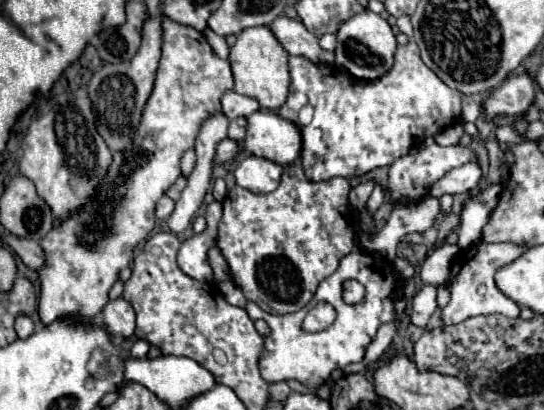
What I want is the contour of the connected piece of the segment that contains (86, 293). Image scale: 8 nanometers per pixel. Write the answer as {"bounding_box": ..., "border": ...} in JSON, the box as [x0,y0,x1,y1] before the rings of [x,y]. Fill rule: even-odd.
{"bounding_box":[39,16,233,326],"border":[[[161,16],[163,28],[163,46],[161,62],[155,76],[155,88],[149,96],[149,102],[141,116],[139,136],[133,142],[133,148],[121,154],[113,154],[113,164],[97,188],[97,196],[87,202],[75,216],[55,226],[43,238],[43,250],[47,254],[45,266],[39,270],[41,278],[41,298],[39,298],[39,318],[45,326],[61,318],[77,318],[81,322],[91,322],[97,312],[109,302],[107,292],[117,282],[121,268],[129,266],[133,260],[133,248],[149,236],[155,226],[155,202],[165,194],[165,190],[181,176],[181,156],[185,150],[195,146],[201,124],[221,112],[221,96],[227,90],[233,90],[233,76],[227,60],[221,60],[213,54],[205,36],[189,26],[181,26],[167,16]]]}

